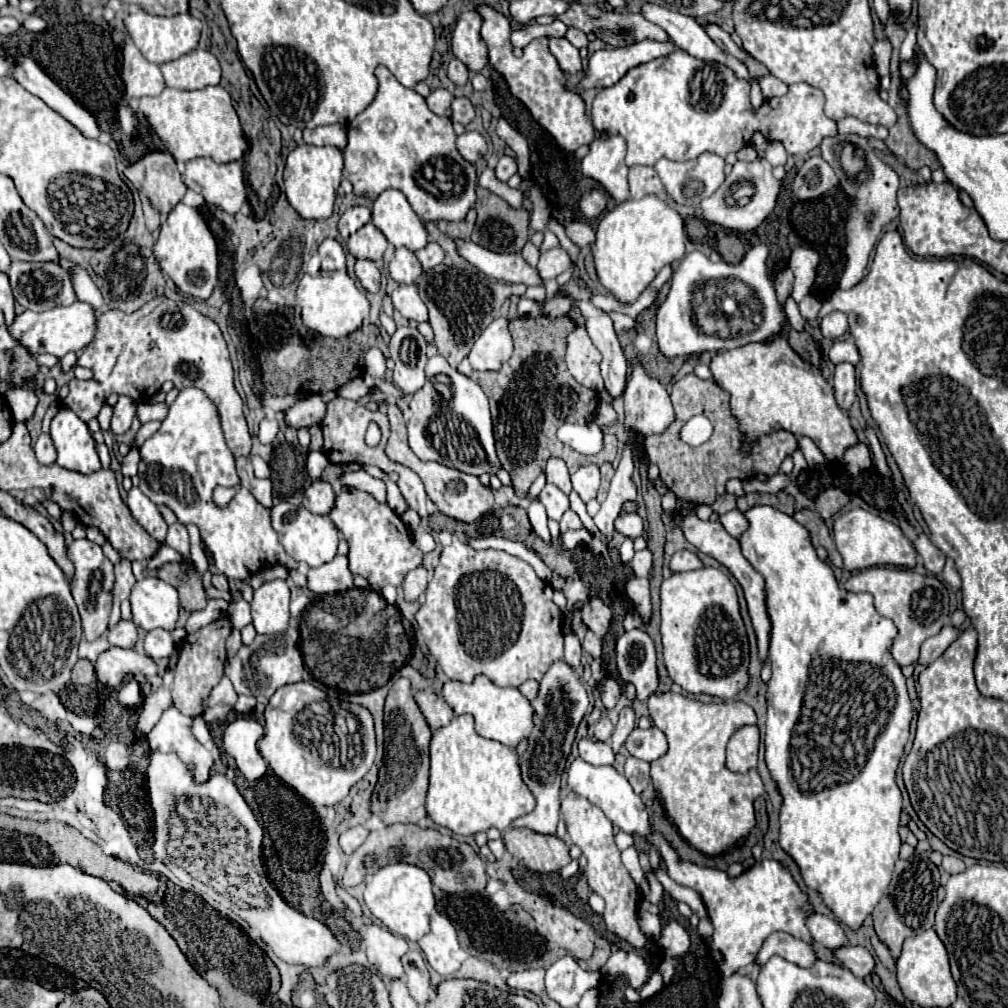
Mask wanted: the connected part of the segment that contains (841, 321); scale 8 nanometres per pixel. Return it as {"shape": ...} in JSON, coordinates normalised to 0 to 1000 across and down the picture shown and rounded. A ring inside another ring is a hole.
{"shape":[[[825,309],[823,313],[819,313],[813,318],[813,328],[815,328],[817,334],[823,334],[823,336],[835,334],[841,328],[841,314],[839,314],[839,311]]]}

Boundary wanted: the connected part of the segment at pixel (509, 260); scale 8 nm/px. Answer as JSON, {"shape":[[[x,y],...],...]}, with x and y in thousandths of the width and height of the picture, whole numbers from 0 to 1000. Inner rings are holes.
{"shape":[[[466,237],[460,239],[458,245],[454,245],[454,251],[474,265],[480,273],[490,275],[498,281],[520,281],[520,283],[540,283],[538,275],[534,275],[534,267],[524,263],[524,259],[514,253],[502,253],[502,251],[490,251],[486,247],[480,247]]]}

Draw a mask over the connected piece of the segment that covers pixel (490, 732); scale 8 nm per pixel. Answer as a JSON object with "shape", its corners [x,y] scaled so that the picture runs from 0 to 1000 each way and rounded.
{"shape":[[[474,670],[468,678],[442,676],[438,680],[438,693],[448,701],[452,709],[466,707],[472,715],[472,725],[482,731],[496,735],[504,741],[512,741],[516,733],[522,733],[528,725],[528,699],[512,682],[494,682],[484,672]]]}

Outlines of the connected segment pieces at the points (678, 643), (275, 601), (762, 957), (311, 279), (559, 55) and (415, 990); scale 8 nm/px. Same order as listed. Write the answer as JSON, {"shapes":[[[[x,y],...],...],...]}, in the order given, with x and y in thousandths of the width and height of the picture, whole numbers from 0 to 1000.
{"shapes":[[[[696,563],[690,566],[669,568],[665,574],[659,574],[655,582],[657,594],[657,618],[655,630],[659,640],[659,660],[669,678],[687,689],[706,689],[712,693],[728,693],[736,684],[740,684],[744,670],[744,638],[734,610],[734,598],[730,582],[726,576],[708,563]]],[[[282,574],[262,576],[250,594],[250,618],[256,628],[280,628],[288,618],[288,584]]],[[[766,926],[764,930],[760,930],[760,934],[756,936],[756,941],[752,943],[752,949],[748,955],[756,959],[766,947],[774,947],[776,951],[790,955],[794,959],[804,959],[810,951],[808,941],[802,936],[788,932],[782,926]]],[[[314,251],[306,259],[303,270],[294,287],[294,297],[300,305],[302,322],[323,334],[341,334],[353,328],[359,322],[359,316],[365,313],[365,297],[353,285],[351,277],[344,270],[344,265],[329,269],[319,267],[319,255]]],[[[546,37],[546,51],[554,59],[556,66],[562,72],[575,72],[577,70],[577,57],[575,51],[560,37]]],[[[405,943],[403,949],[399,949],[399,957],[401,957],[401,967],[403,967],[407,987],[411,989],[413,995],[421,997],[429,989],[423,951],[419,949],[417,943]]]]}

